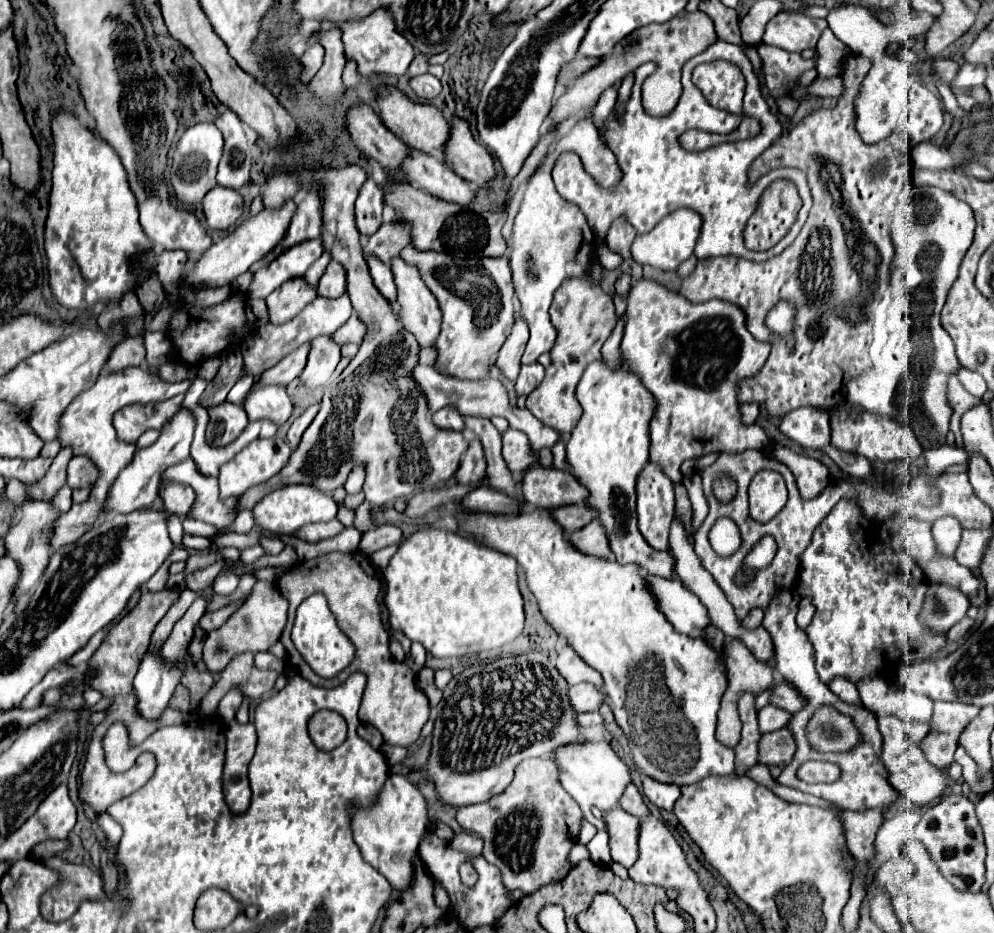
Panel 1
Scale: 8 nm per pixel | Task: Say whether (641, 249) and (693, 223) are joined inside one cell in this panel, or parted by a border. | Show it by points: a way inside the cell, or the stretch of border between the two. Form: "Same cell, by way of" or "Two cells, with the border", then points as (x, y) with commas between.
Same cell, by way of (687, 220)

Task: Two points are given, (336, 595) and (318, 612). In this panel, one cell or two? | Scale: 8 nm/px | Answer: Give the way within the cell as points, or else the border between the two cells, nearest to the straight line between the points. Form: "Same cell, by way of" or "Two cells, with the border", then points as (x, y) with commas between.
Two cells, with the border (349, 638), (338, 626), (338, 621), (330, 610), (327, 599), (323, 594), (314, 594), (306, 598), (298, 606), (291, 632)

